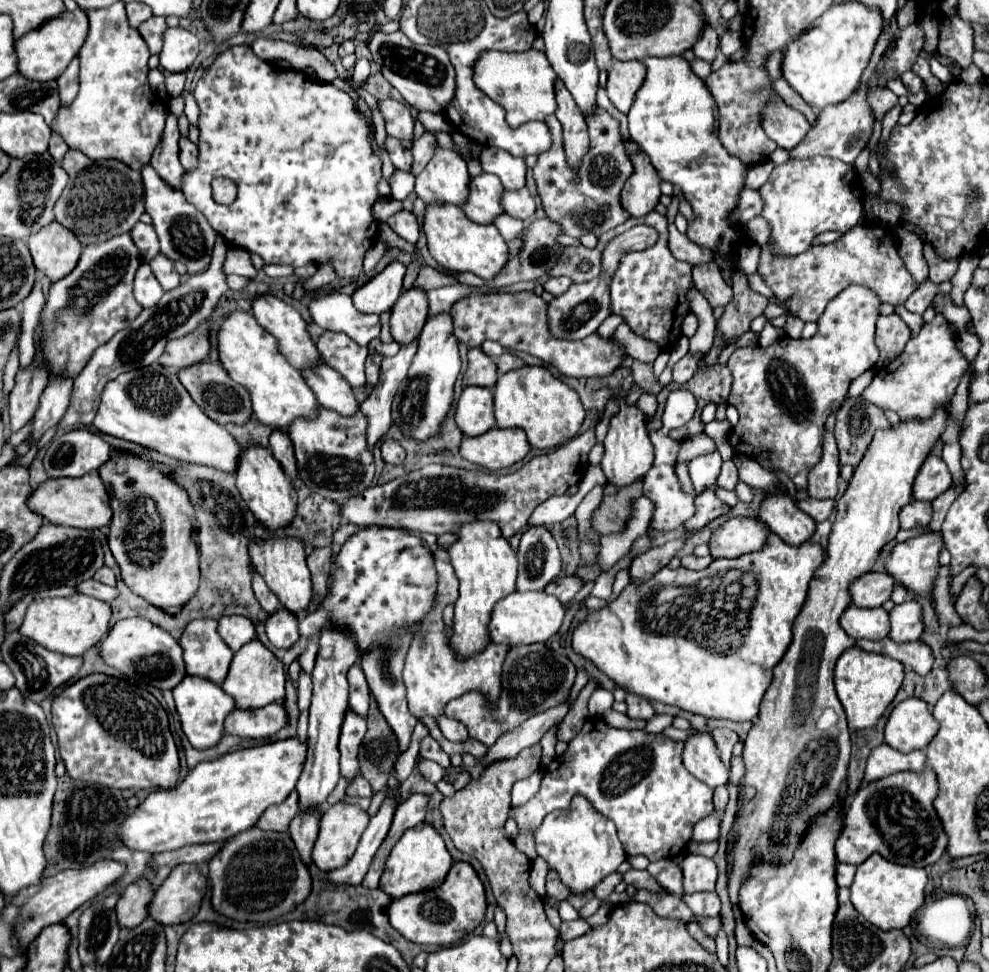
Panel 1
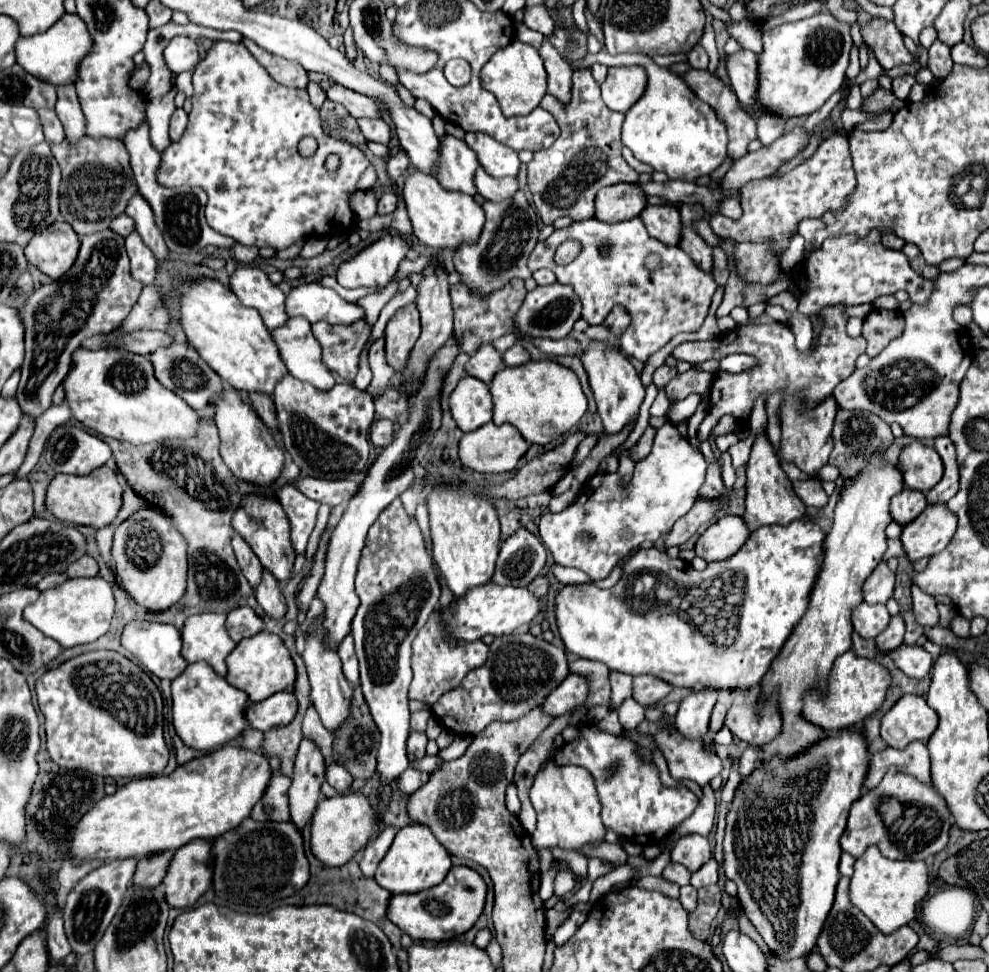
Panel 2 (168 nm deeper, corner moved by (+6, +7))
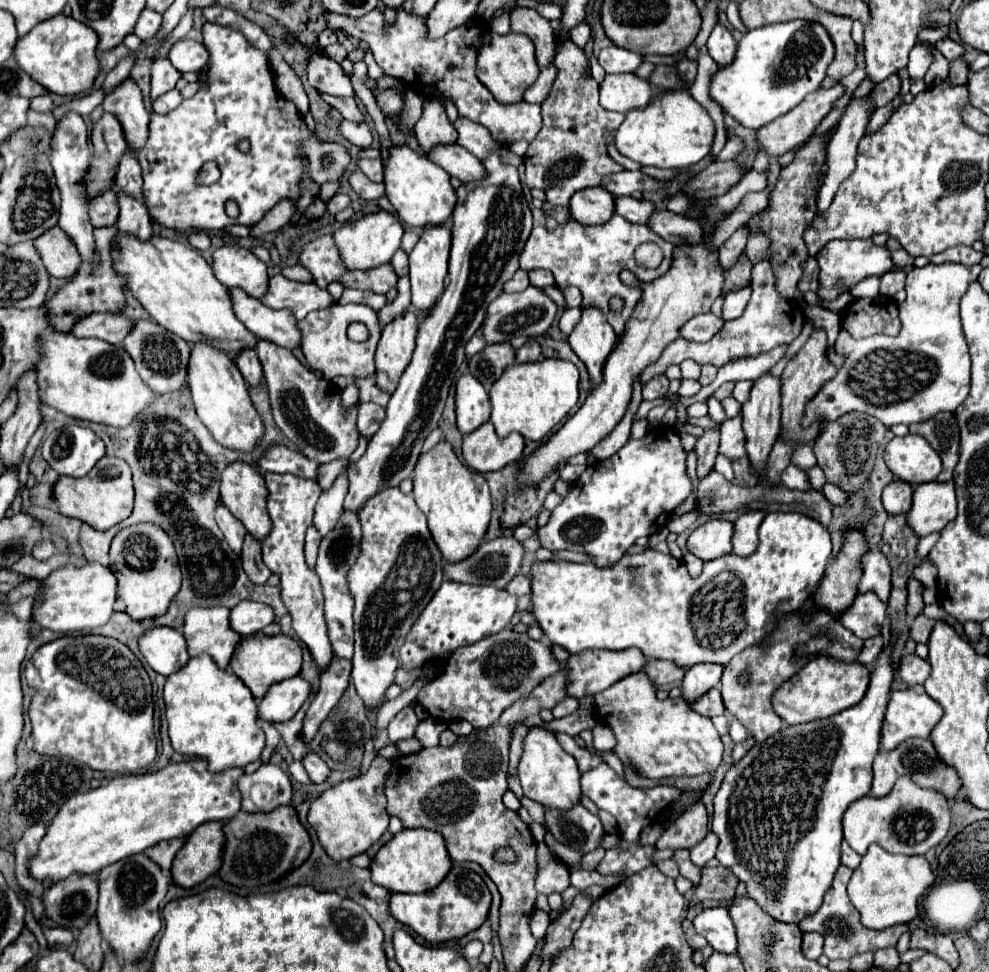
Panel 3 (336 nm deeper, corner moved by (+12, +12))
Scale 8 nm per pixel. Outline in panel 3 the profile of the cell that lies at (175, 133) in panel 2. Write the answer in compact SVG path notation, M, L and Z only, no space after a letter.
M174 88L174 90L158 96L158 98L154 100L152 108L154 108L154 112L158 112L158 114L168 114L168 112L174 110L176 106L180 106L180 102L182 102L182 96L180 96L180 92Z

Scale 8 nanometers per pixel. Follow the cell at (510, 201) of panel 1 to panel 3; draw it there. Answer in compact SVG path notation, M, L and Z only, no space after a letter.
M460 144L434 146L426 156L460 182L484 178L484 166L480 166L480 160L464 150Z

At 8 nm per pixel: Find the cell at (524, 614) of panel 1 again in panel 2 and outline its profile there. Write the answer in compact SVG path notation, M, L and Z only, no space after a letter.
M486 583L482 587L474 587L466 593L464 599L454 601L454 613L450 617L448 611L442 611L444 621L452 627L450 633L454 639L476 641L484 635L504 637L510 635L520 625L532 623L532 619L540 613L540 599L526 587L502 587L496 583Z

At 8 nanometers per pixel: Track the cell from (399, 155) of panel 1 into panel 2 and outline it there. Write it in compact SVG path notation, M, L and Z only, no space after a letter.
M358 119L358 125L360 125L360 129L368 141L388 145L392 139L392 129L382 119Z

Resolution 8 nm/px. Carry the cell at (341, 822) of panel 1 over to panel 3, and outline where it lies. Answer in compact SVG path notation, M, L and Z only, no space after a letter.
M376 756L370 770L352 780L344 780L338 786L328 788L322 792L310 806L308 822L318 834L318 840L326 854L340 862L350 860L374 846L384 830L388 828L388 814L386 814L386 798L384 798L384 770L388 770L388 762L382 756Z

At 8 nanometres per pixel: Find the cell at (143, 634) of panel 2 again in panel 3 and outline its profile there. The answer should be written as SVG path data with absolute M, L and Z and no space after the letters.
M152 628L144 636L140 636L138 646L152 670L162 676L178 672L190 660L190 656L186 654L184 636L174 628Z

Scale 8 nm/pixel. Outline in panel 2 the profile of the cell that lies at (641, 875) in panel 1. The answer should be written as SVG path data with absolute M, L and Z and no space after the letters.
M602 843L602 851L594 851L594 857L610 861L614 867L628 863L628 855L624 853L624 849L620 845L612 845L612 843Z

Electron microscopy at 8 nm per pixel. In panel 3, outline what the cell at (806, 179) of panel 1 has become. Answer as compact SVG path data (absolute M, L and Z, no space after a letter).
M745 226L740 227L720 248L719 263L724 270L734 265L746 246L748 233Z

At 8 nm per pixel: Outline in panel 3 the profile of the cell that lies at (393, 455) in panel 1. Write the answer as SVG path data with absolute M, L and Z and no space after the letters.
M366 402L366 404L358 404L358 420L356 420L356 426L358 426L358 432L364 434L364 436L372 436L380 424L384 420L384 408L374 404L374 402Z

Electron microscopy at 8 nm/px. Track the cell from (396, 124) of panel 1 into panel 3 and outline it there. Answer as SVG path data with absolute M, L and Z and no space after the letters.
M318 52L308 60L308 82L320 92L332 96L354 96L350 78L344 74L340 64Z

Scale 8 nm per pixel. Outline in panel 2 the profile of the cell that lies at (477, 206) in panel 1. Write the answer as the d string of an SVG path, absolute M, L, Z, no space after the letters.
M450 135L440 139L440 159L438 159L438 175L440 185L446 191L460 191L474 197L478 191L474 187L474 175L480 167L474 151L466 147L464 141L454 139Z

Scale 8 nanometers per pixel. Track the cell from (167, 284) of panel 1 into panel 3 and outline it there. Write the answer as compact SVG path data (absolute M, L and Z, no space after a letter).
M126 148L124 156L120 158L116 186L120 186L120 190L128 190L128 194L136 194L136 198L142 200L142 194L140 194L142 170L138 164L138 154L132 148Z

